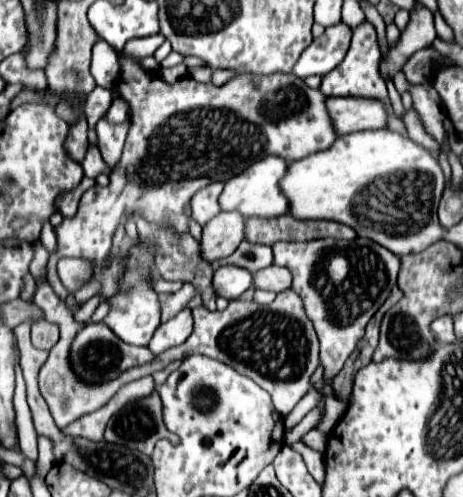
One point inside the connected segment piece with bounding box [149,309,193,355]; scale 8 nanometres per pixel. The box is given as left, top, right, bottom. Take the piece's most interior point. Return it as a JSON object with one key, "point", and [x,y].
{"point":[175,331]}

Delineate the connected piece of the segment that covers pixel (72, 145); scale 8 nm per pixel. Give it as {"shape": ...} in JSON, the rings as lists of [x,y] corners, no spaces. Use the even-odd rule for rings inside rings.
{"shape":[[[79,121],[79,123],[71,125],[67,141],[65,141],[65,149],[67,149],[69,157],[73,161],[81,161],[83,153],[87,151],[87,145],[89,145],[89,141],[87,141],[87,123]]]}

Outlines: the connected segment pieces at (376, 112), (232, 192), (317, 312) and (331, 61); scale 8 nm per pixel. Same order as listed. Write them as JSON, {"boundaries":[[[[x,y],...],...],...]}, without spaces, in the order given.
{"boundaries":[[[[327,97],[325,105],[337,135],[349,135],[367,129],[383,129],[387,125],[385,107],[373,99]]],[[[265,157],[251,167],[247,167],[243,173],[231,177],[225,181],[225,189],[219,195],[219,207],[221,211],[237,211],[243,217],[279,217],[289,211],[289,201],[279,191],[279,179],[285,175],[287,163],[281,157]]],[[[357,237],[353,241],[341,239],[315,239],[305,243],[275,243],[275,265],[287,267],[293,275],[291,289],[301,297],[303,309],[311,319],[319,337],[319,365],[323,367],[325,385],[321,391],[311,389],[287,415],[285,427],[295,427],[313,407],[317,407],[327,395],[333,393],[331,381],[343,369],[347,357],[355,351],[359,339],[365,333],[365,325],[375,311],[389,297],[397,283],[399,257],[371,239]]],[[[337,23],[325,29],[325,33],[313,39],[313,45],[303,51],[297,65],[293,67],[293,75],[305,79],[309,75],[327,75],[333,71],[349,49],[351,27],[345,23]]]]}

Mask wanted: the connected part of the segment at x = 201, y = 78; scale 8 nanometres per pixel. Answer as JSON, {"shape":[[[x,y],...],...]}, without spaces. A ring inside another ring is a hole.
{"shape":[[[209,66],[188,68],[187,74],[192,79],[195,79],[197,82],[201,83],[211,82],[211,67]]]}

